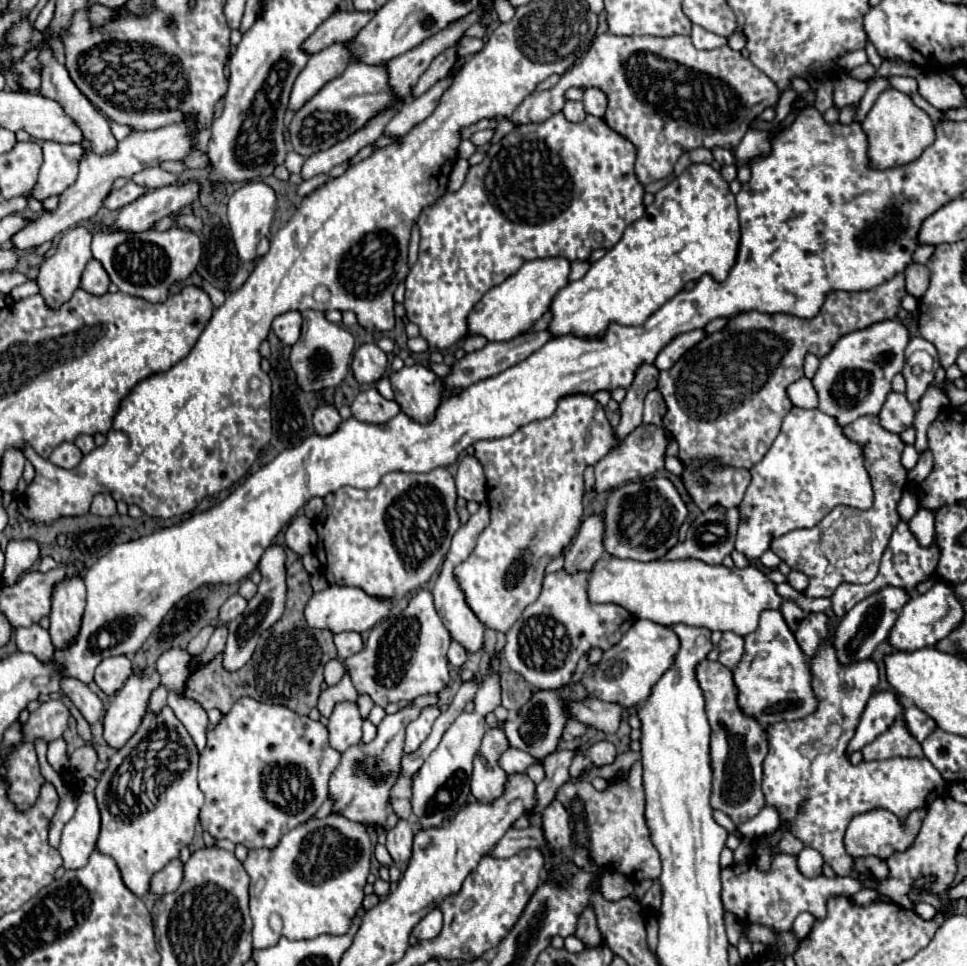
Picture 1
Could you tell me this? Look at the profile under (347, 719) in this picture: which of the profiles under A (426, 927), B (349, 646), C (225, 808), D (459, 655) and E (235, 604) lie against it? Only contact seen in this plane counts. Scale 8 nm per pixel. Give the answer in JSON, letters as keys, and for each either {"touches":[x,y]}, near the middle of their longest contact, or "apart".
{"A":"apart","B":"apart","C":{"touches":[330,743]},"D":"apart","E":"apart"}

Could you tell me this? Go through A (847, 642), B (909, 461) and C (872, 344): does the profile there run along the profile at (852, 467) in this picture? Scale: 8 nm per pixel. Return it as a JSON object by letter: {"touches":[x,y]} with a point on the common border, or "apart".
{"A":"apart","B":"apart","C":{"touches":[830,415]}}

